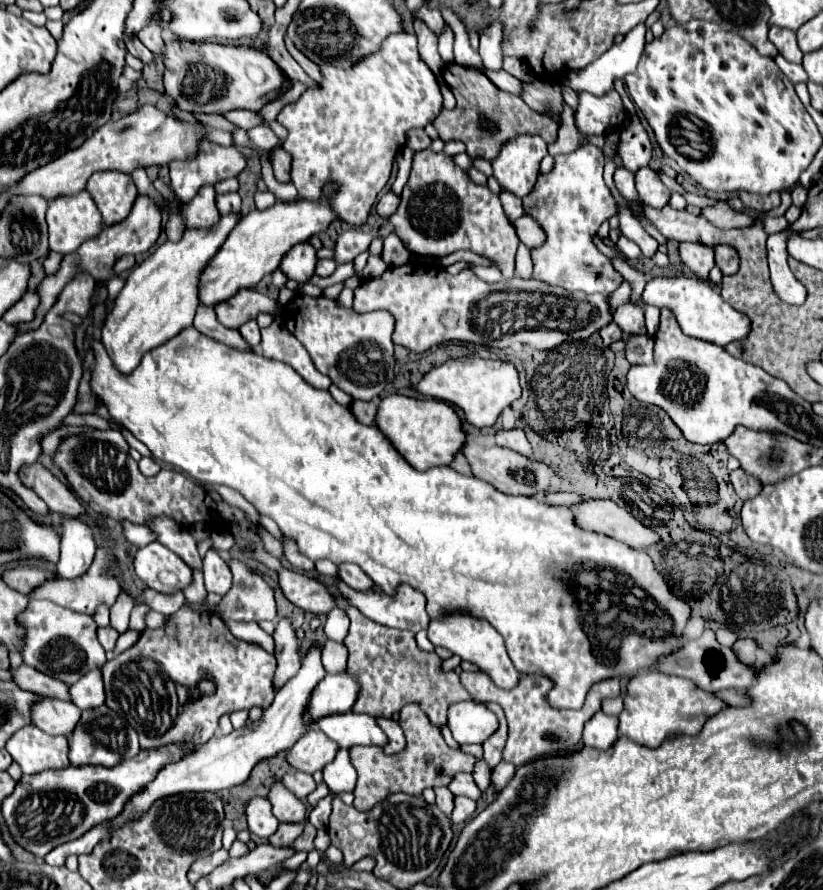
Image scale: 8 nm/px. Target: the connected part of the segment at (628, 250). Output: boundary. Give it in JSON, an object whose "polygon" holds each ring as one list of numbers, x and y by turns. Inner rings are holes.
{"polygon":[[620,236,620,240,616,242,616,246,618,246,628,258,638,258,638,256,640,256,640,248,638,248,634,242,630,242,628,238,624,238,624,236]]}

